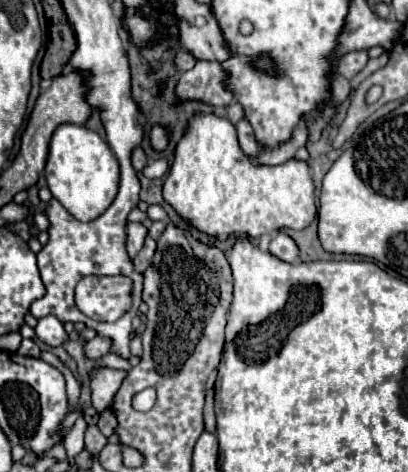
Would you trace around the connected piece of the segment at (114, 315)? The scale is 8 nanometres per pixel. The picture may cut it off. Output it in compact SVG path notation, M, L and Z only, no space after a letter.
M84 277L76 287L78 309L96 321L116 321L130 309L128 277Z

